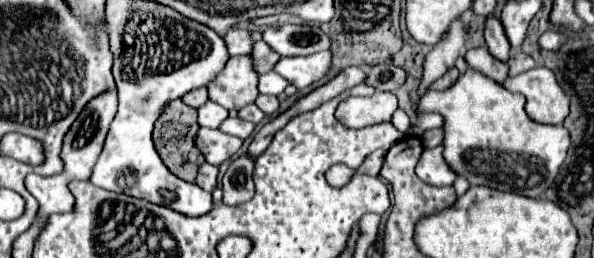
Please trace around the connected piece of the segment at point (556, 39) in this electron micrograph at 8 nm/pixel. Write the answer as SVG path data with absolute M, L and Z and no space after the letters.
M547 30L541 38L539 38L539 44L541 44L541 48L547 48L547 50L557 50L557 48L561 48L561 44L565 42L567 38L561 34L561 32L557 32L557 30Z

